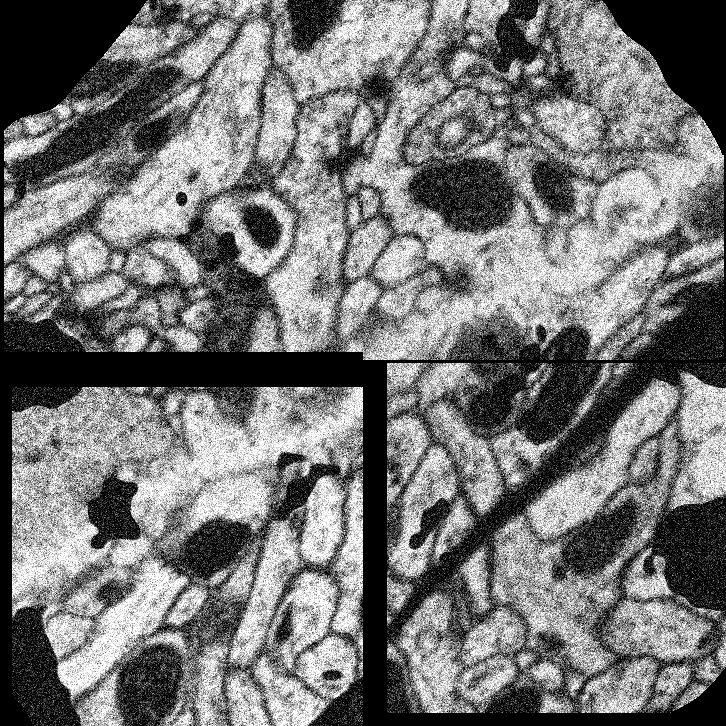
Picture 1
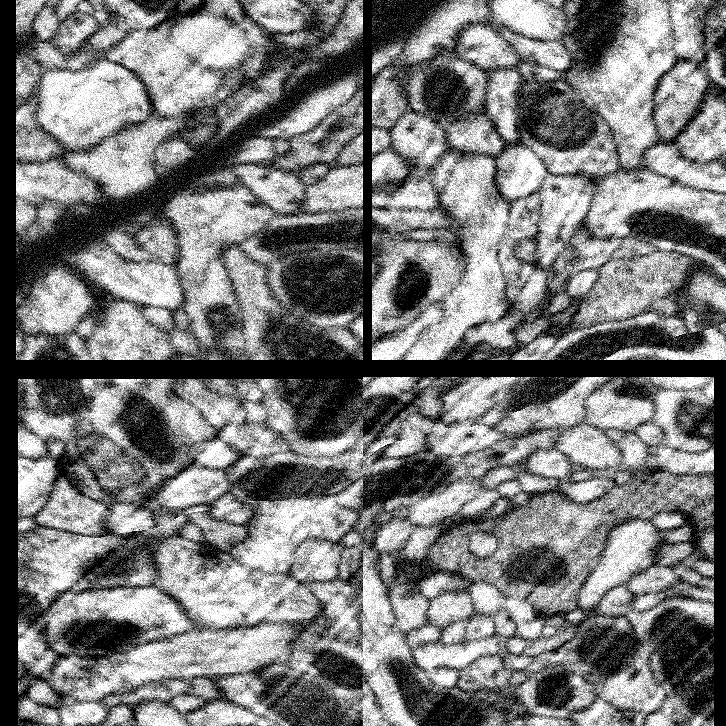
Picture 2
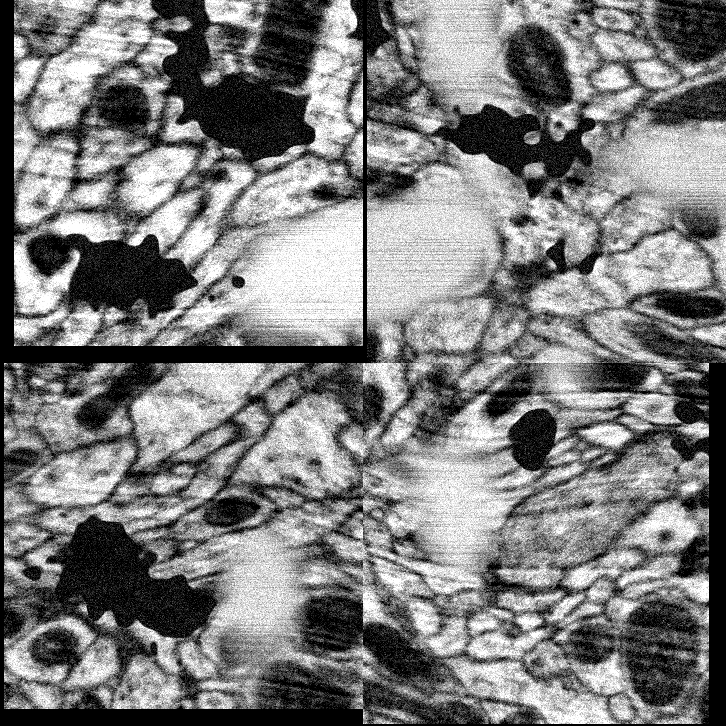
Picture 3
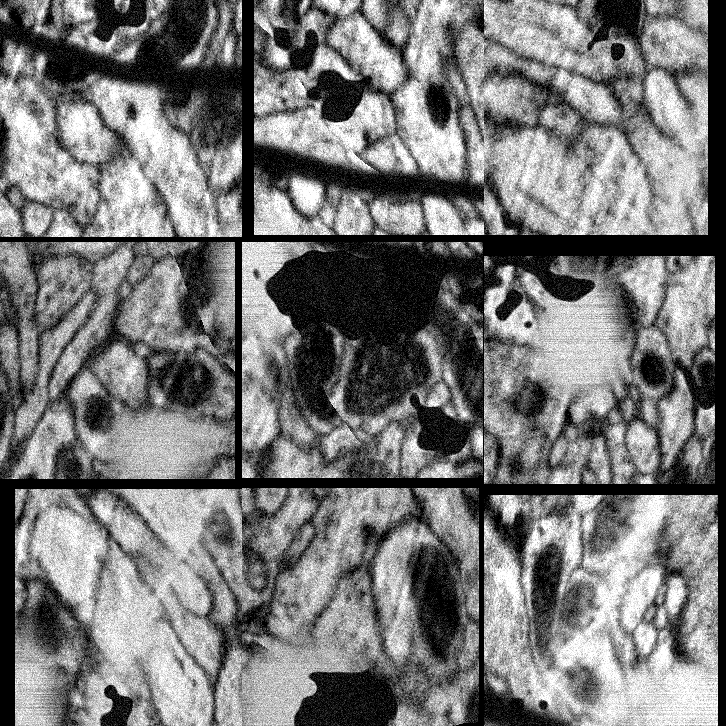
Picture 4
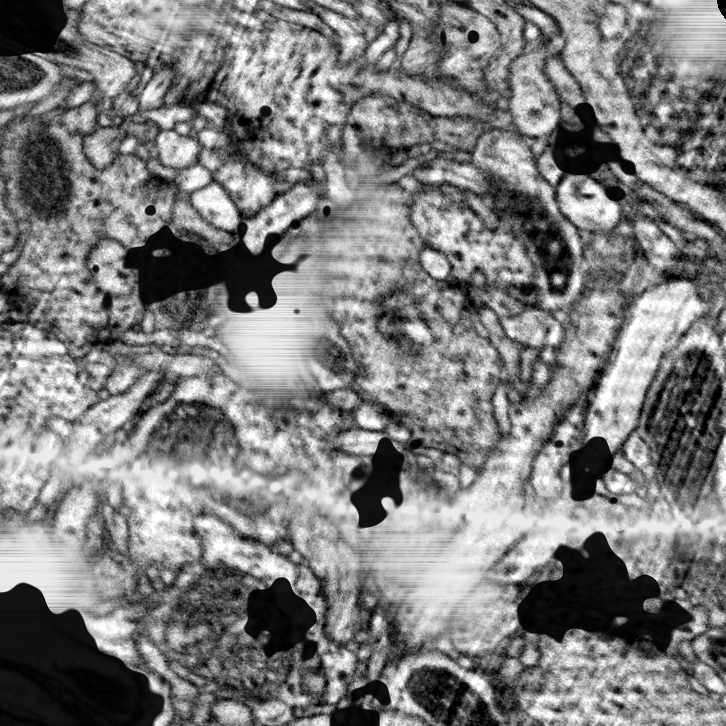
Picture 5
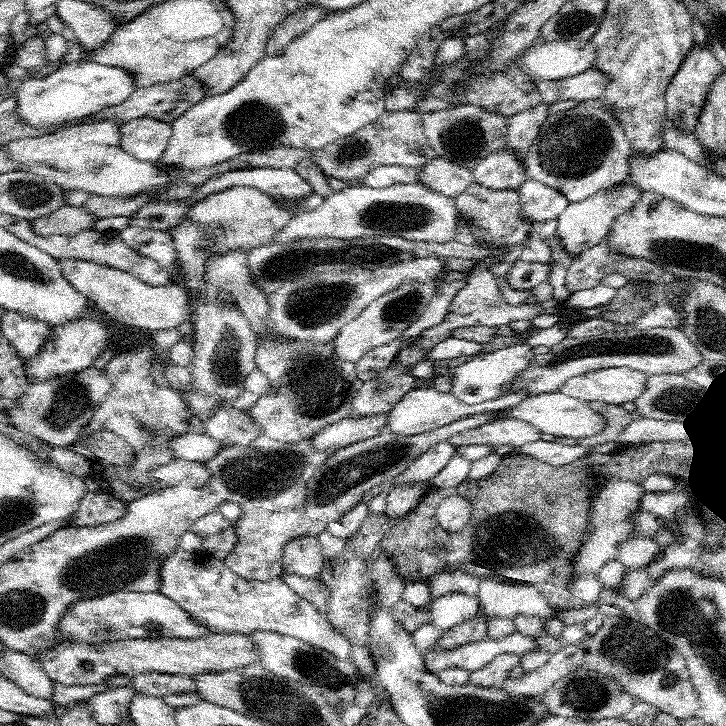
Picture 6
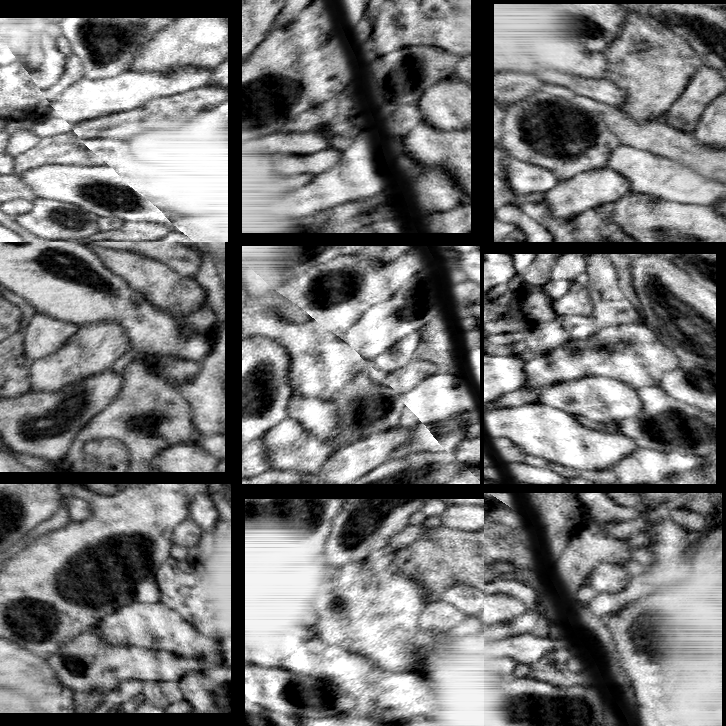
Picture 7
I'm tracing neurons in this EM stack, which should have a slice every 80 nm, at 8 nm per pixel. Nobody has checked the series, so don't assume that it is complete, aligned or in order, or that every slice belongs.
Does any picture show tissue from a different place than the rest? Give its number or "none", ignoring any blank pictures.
5

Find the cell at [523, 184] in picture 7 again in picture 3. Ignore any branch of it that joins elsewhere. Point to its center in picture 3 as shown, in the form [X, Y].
[44, 266]

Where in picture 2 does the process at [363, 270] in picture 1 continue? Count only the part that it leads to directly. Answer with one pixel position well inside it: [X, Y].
[201, 485]

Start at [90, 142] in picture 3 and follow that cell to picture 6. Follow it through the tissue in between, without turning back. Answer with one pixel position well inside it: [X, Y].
[502, 169]

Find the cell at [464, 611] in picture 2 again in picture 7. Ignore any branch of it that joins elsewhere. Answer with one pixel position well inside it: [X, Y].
[491, 609]

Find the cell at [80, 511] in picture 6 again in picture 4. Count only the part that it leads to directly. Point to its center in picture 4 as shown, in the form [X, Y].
[368, 497]

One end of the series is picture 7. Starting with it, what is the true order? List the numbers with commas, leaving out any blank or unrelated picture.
7, 6, 2, 4, 3, 1

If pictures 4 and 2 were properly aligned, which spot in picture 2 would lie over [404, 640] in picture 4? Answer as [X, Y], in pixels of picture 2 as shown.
[57, 600]

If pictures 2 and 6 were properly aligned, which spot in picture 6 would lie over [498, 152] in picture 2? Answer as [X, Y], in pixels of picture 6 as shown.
[515, 195]

